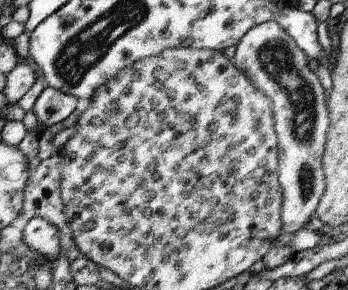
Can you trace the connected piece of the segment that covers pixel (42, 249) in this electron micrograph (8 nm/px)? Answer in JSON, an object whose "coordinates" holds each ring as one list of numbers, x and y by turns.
{"coordinates":[[42,217,31,218,22,228,26,246,48,261,57,262,61,251,61,239,58,228]]}

